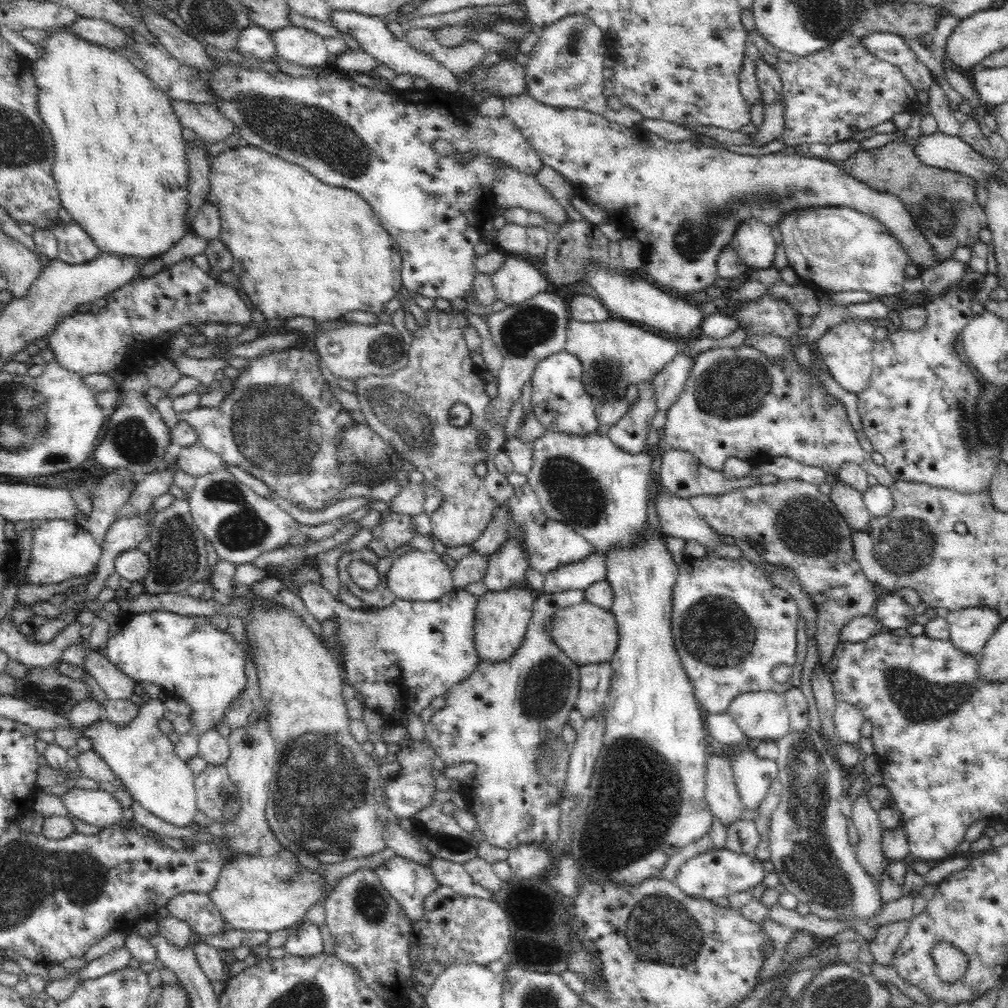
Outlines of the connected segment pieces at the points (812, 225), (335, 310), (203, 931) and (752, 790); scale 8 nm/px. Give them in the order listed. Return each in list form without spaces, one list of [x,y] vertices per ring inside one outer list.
[[[850,207],[798,208],[778,220],[788,266],[802,283],[826,292],[865,290],[870,294],[892,296],[904,290],[906,266],[911,260],[898,239],[878,220]]]
[[[245,143],[229,148],[212,158],[210,173],[210,192],[207,193],[207,200],[213,202],[220,211],[221,232],[219,236],[233,254],[231,271],[239,277],[245,294],[263,312],[265,319],[286,320],[293,317],[305,317],[322,324],[340,319],[348,312],[386,313],[385,304],[393,298],[398,298],[403,285],[401,280],[403,263],[401,250],[394,237],[390,236],[390,233],[383,227],[381,220],[376,216],[371,206],[360,198],[356,192],[323,184],[318,178],[307,172],[305,168]]]
[[[185,892],[170,899],[166,907],[173,917],[186,921],[191,931],[202,937],[221,935],[228,930],[208,893]]]
[[[732,748],[724,751],[731,762],[736,786],[747,810],[758,809],[766,797],[772,781],[779,776],[775,760],[756,757],[750,748]]]

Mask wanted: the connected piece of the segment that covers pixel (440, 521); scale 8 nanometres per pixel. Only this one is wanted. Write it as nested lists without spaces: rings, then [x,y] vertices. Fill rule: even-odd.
[[[436,307],[428,314],[428,326],[417,328],[413,334],[409,348],[409,363],[401,371],[393,372],[388,376],[372,376],[369,380],[353,380],[339,378],[341,389],[355,393],[361,398],[361,410],[366,416],[368,428],[377,432],[398,454],[424,474],[424,481],[428,485],[438,487],[443,492],[442,504],[430,514],[432,519],[431,536],[446,548],[460,548],[474,546],[480,539],[487,525],[493,518],[493,511],[508,501],[514,494],[515,488],[508,483],[506,475],[500,475],[496,468],[494,457],[503,450],[504,427],[492,427],[486,419],[486,410],[490,397],[484,391],[484,384],[479,374],[483,368],[472,363],[462,328],[469,326],[464,311],[455,309],[440,311]],[[456,403],[466,404],[472,410],[472,420],[464,428],[452,426],[448,410]],[[479,434],[486,434],[486,442],[479,445]],[[484,462],[488,472],[484,478],[476,477],[474,464]]]

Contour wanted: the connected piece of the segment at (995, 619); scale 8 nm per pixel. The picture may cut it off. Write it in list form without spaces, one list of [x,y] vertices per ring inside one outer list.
[[[986,606],[950,611],[945,619],[949,641],[972,656],[980,655],[995,628],[1003,621],[999,612]]]

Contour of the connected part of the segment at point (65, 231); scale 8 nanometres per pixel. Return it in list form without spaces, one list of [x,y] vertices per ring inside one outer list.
[[[71,218],[68,222],[61,219],[53,226],[52,232],[59,246],[58,259],[68,264],[84,264],[96,258],[101,251],[90,235]]]

